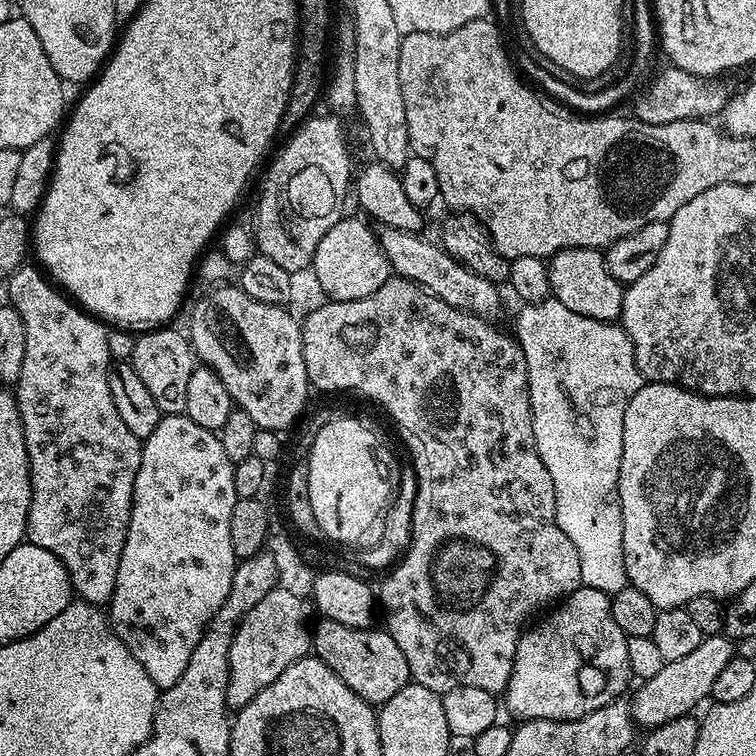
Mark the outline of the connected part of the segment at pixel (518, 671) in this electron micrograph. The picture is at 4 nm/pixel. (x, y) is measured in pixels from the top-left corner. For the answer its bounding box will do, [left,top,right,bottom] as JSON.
[502,586,632,721]

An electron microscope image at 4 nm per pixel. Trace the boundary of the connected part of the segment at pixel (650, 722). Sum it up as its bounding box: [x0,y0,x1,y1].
[630,634,738,730]

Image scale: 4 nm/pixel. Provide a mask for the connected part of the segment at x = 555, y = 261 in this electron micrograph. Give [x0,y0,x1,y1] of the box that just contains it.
[547,248,625,321]

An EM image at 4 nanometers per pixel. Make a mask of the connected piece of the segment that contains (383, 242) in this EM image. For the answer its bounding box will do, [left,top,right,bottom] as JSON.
[378,224,501,318]

